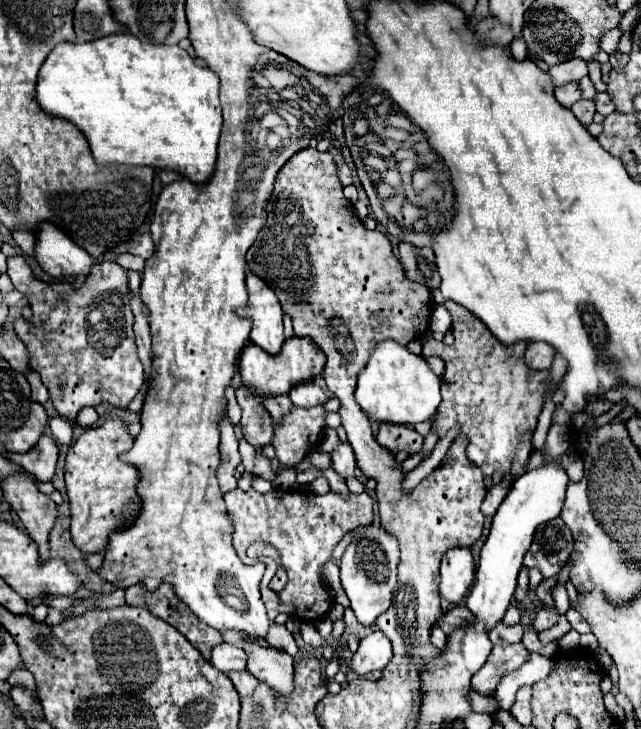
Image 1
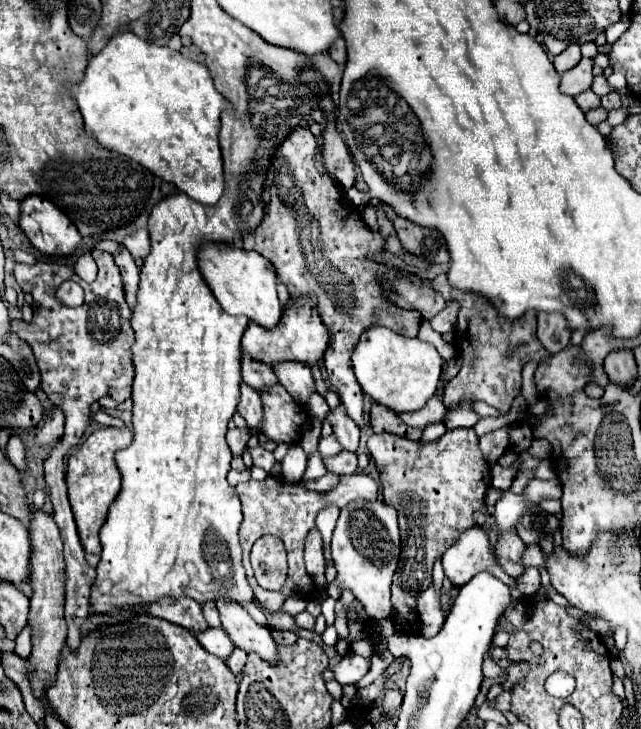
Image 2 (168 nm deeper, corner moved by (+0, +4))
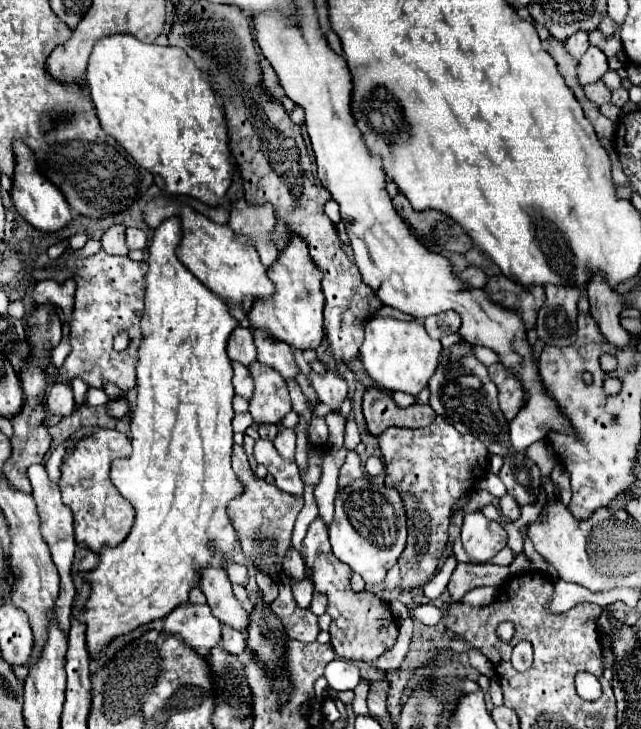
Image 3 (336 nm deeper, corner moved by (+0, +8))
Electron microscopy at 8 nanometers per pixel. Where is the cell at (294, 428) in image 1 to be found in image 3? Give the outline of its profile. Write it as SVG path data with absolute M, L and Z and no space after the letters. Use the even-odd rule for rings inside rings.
M251 364L255 380L255 396L249 402L249 414L257 424L279 424L291 412L291 398L285 380L265 364Z

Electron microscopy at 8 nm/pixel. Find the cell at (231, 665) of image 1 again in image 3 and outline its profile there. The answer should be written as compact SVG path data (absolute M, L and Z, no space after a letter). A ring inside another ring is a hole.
M183 604L165 618L163 628L179 634L195 650L221 646L221 622L211 614L209 606Z

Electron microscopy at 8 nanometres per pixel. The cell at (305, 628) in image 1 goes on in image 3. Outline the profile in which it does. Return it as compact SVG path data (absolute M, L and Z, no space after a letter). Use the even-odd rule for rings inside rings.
M303 578L301 582L291 582L291 586L293 586L293 596L295 596L299 608L307 610L309 604L311 604L311 594L313 594L313 584L311 584L311 580Z

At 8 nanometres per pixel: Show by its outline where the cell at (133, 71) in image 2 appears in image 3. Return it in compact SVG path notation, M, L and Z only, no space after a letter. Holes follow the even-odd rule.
M111 34L95 44L93 58L89 58L87 64L85 80L93 94L101 128L113 136L137 160L139 166L153 172L155 184L161 190L169 194L187 194L209 206L217 206L225 200L235 166L227 146L223 108L217 104L211 82L193 64L187 52L175 46L143 44L131 34Z

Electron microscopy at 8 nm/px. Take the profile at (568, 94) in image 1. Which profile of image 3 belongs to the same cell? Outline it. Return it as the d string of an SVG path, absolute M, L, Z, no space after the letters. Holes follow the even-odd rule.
M589 46L589 50L585 52L585 56L579 60L577 80L579 80L581 86L587 86L587 84L597 82L607 70L609 70L607 56L599 48Z

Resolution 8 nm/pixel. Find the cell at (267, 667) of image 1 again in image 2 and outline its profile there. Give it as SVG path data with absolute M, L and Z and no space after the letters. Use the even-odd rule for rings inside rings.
M219 598L215 600L215 604L221 616L221 626L237 648L243 648L245 652L259 652L259 656L269 664L277 662L275 642L267 626L257 624L249 616L249 612L243 610L243 606L235 604L233 600Z

